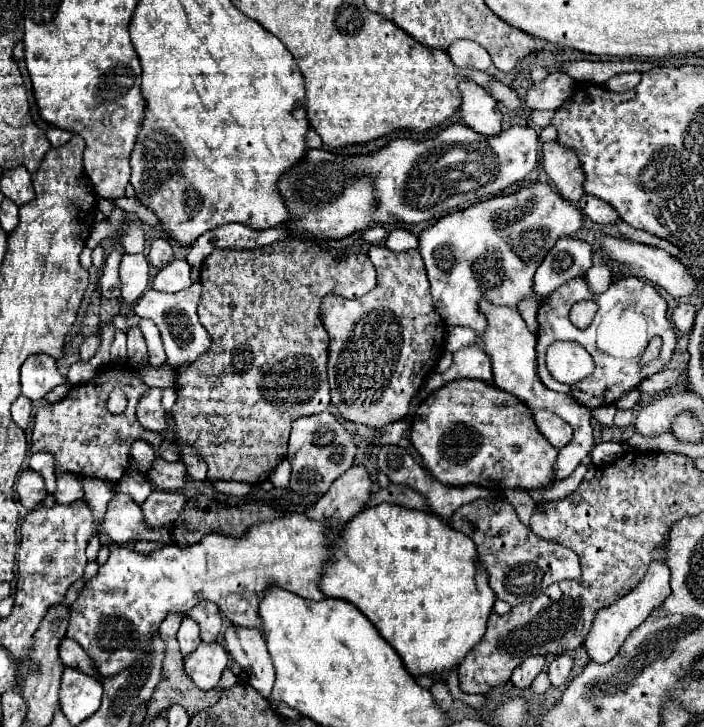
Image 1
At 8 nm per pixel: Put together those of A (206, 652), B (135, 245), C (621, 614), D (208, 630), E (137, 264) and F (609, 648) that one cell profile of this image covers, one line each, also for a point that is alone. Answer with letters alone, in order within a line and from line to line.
A
B
C F
D
E

